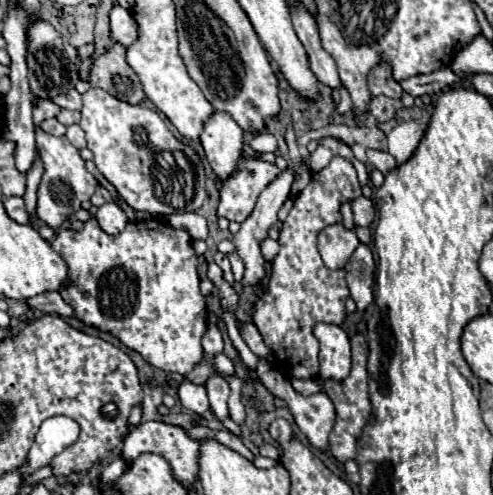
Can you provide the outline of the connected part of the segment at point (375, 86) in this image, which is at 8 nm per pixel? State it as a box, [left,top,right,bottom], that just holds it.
[368,64,402,100]

